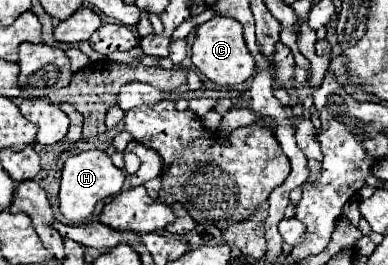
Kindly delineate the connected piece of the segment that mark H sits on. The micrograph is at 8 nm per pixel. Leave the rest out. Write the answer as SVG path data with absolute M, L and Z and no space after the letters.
M88 150L88 152L80 152L76 156L70 156L64 162L64 170L62 170L62 184L60 184L60 212L66 218L66 222L70 224L84 224L92 218L94 208L98 204L98 200L116 196L122 190L124 184L124 172L120 168L116 168L110 160L110 156L102 150Z

